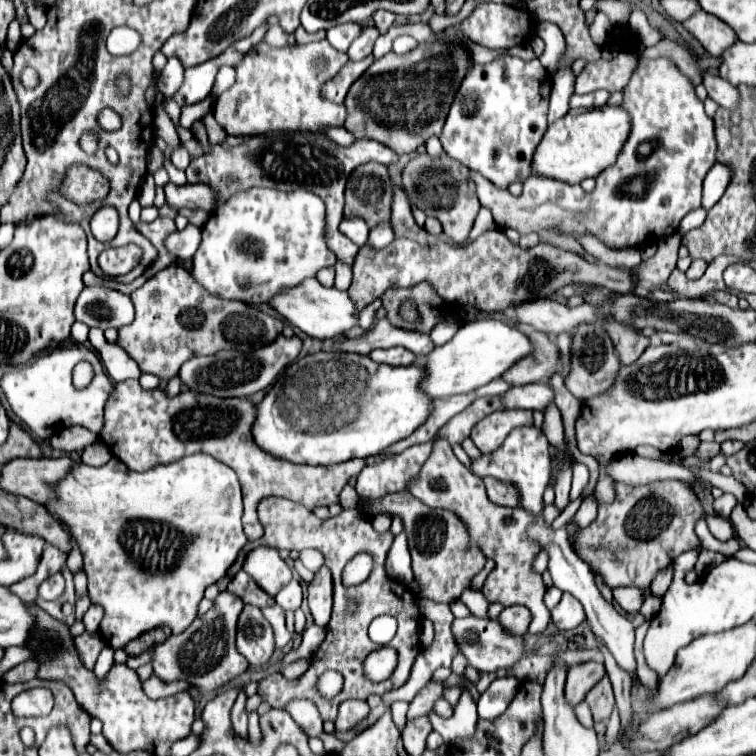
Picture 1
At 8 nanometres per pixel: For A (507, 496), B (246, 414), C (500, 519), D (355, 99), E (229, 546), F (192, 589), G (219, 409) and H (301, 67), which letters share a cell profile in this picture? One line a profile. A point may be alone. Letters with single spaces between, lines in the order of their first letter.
A
B G
C
D
E F
H

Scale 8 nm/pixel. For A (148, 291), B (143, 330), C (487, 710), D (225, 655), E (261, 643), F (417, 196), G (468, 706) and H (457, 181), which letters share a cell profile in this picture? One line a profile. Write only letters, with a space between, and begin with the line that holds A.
A B
C
D
E
F H
G

